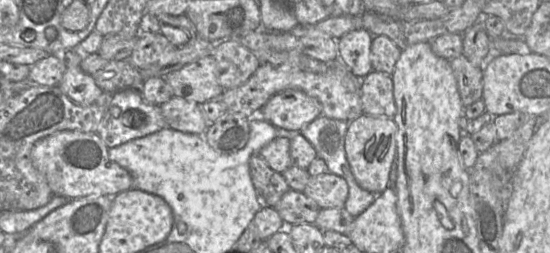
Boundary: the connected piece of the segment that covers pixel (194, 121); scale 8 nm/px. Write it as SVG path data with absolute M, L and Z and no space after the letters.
M172 97L160 105L162 116L168 127L197 135L203 135L208 127L201 106L181 97Z

